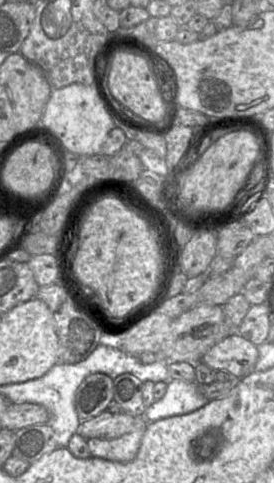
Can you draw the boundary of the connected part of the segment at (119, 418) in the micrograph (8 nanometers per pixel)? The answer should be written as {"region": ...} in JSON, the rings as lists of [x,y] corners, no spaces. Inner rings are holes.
{"region":[[[103,411],[96,417],[82,421],[78,430],[85,439],[113,439],[147,426],[144,416],[132,416],[125,412],[111,414]]]}

